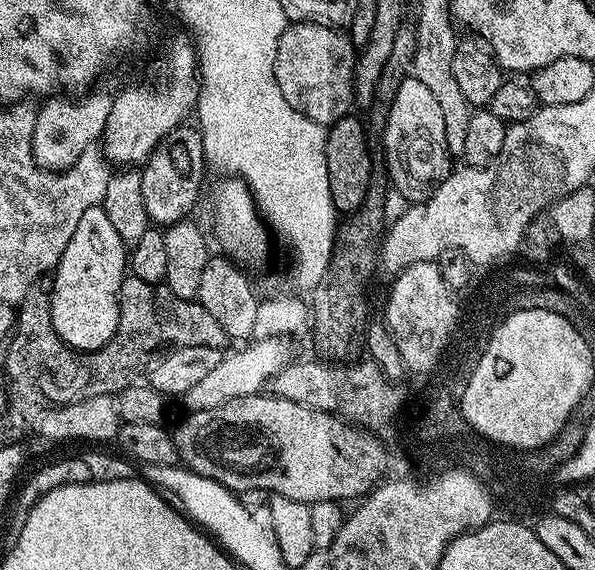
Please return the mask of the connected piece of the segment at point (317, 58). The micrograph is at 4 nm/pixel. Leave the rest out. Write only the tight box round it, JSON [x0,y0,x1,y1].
[275,21,355,125]

